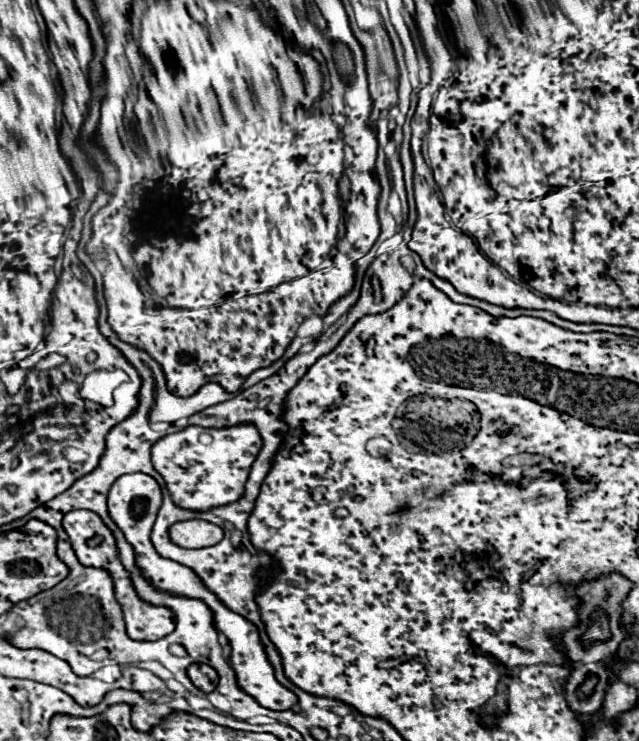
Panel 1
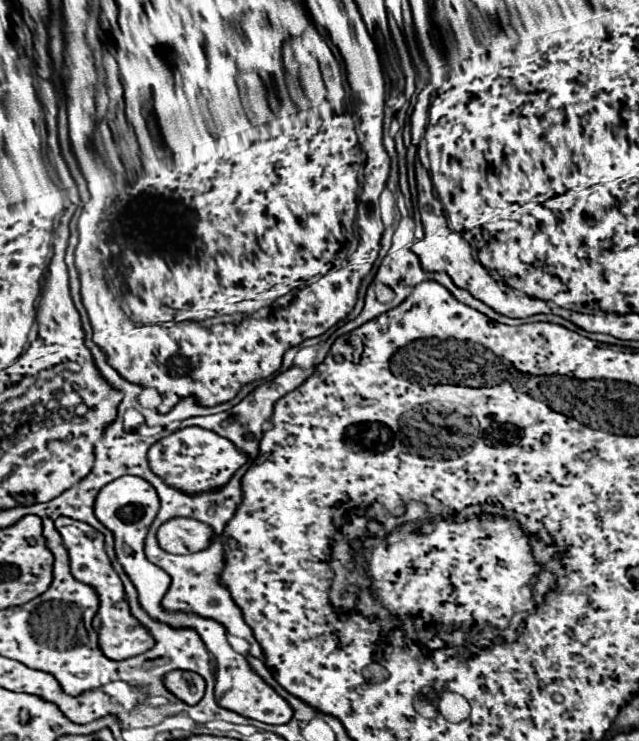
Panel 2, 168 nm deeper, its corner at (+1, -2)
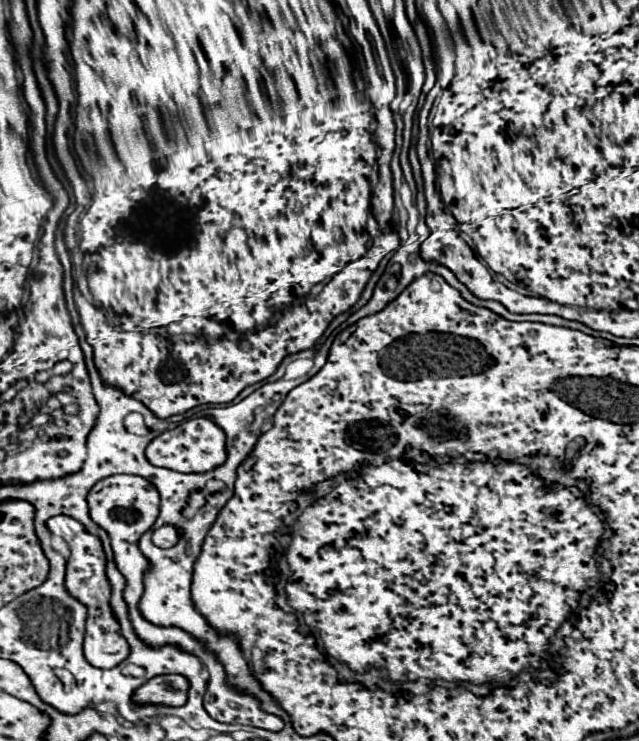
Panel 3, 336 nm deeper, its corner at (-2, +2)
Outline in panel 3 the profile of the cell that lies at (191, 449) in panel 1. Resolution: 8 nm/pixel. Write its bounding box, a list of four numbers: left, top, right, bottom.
[146,418,228,474]

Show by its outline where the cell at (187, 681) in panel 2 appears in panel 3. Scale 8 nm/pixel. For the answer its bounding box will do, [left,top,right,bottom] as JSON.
[134,674,190,706]

